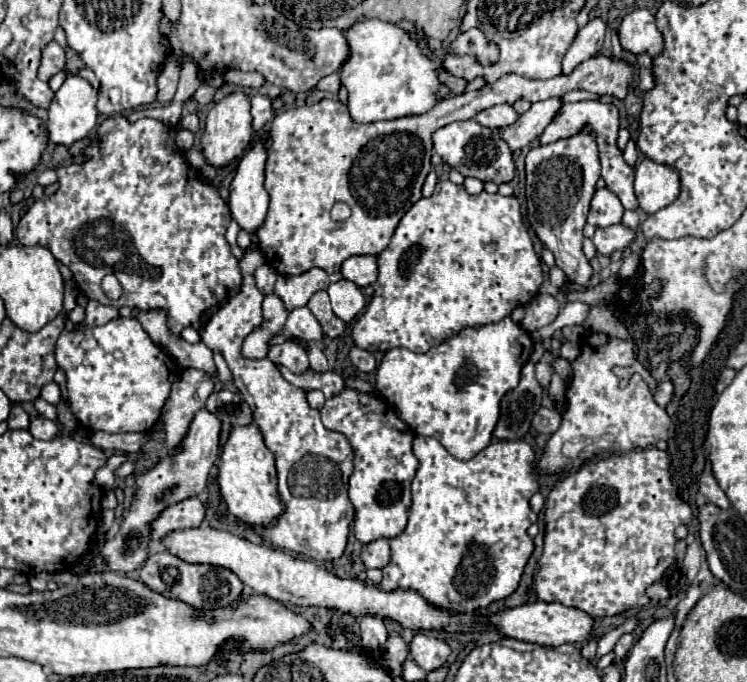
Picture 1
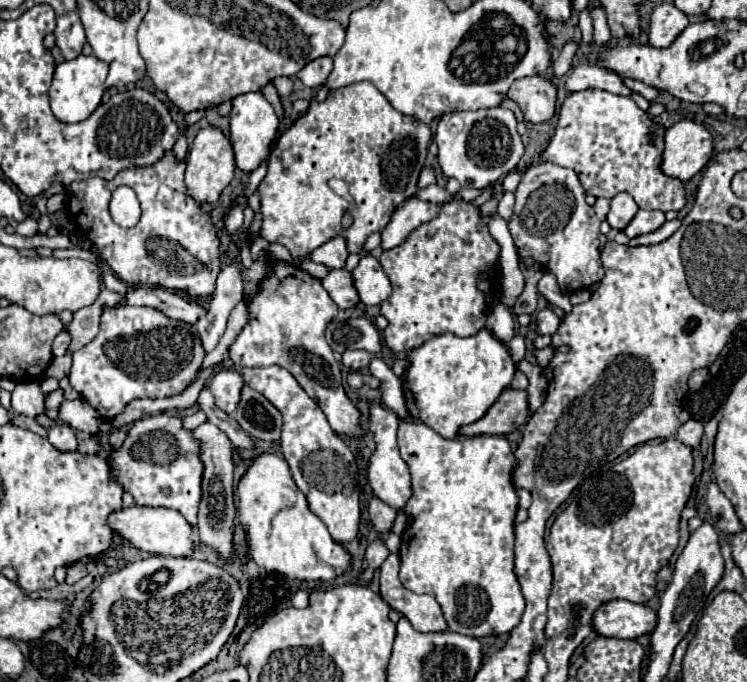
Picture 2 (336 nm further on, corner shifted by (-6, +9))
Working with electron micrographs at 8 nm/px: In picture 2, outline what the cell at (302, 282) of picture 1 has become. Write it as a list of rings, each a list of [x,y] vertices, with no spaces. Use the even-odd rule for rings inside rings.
[[[336,235],[334,239],[326,241],[322,247],[314,249],[310,259],[316,263],[324,263],[330,269],[342,269],[348,257],[348,249],[346,249],[346,239],[342,239],[340,235]]]

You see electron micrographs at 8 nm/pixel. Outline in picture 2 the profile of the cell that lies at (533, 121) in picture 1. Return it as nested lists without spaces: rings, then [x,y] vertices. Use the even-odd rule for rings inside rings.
[[[580,63],[578,67],[572,69],[568,81],[566,81],[566,89],[568,93],[576,93],[576,91],[584,91],[584,89],[604,89],[604,91],[610,91],[610,93],[616,93],[616,95],[626,95],[626,97],[632,97],[636,101],[636,105],[640,109],[648,109],[650,107],[650,101],[646,101],[642,95],[634,93],[632,89],[628,89],[624,85],[624,79],[606,69],[606,67],[598,67],[598,65],[592,65],[592,63]]]

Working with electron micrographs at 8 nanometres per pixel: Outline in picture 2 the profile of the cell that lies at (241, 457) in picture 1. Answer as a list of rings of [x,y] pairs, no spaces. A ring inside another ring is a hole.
[[[258,455],[238,483],[238,497],[238,519],[248,537],[248,553],[266,571],[278,571],[300,581],[332,581],[350,571],[352,555],[342,543],[332,541],[324,521],[310,511],[282,457]]]

